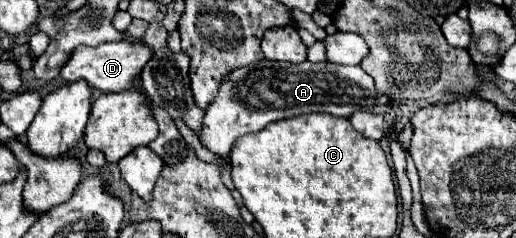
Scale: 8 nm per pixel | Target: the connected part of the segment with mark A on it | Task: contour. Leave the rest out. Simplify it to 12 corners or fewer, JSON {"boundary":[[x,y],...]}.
{"boundary":[[240,67],[204,115],[200,143],[234,141],[306,113],[386,115],[362,67]]}

